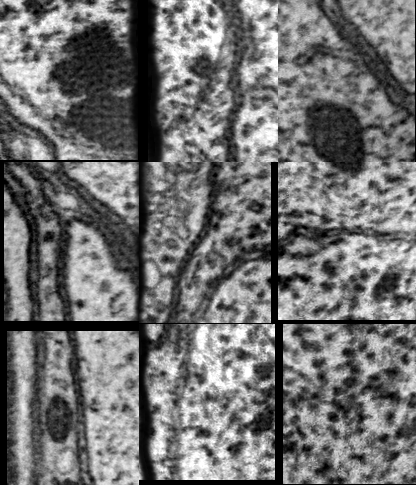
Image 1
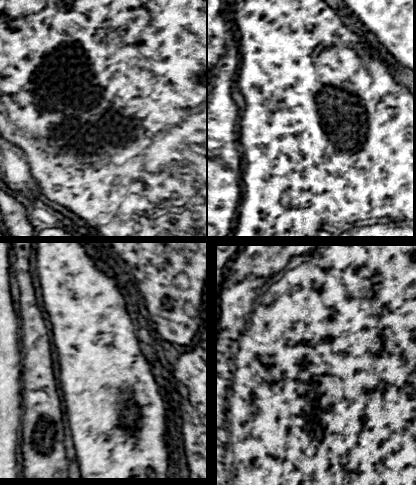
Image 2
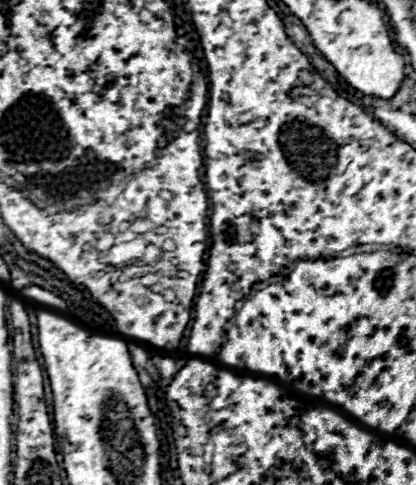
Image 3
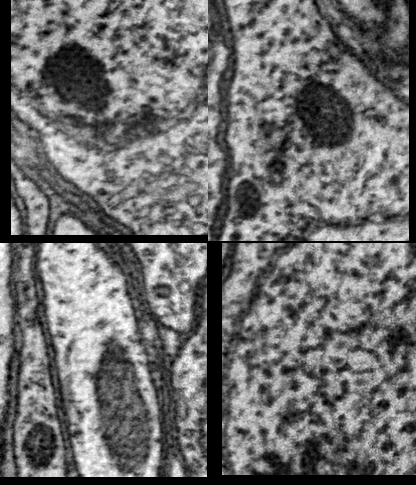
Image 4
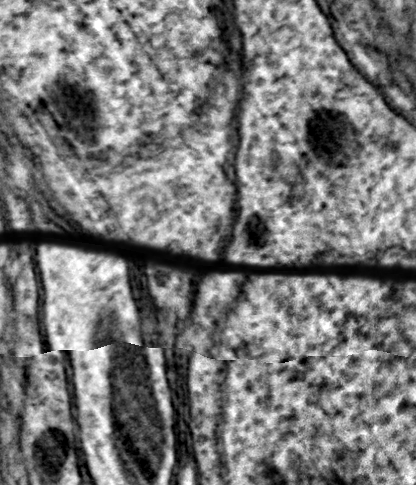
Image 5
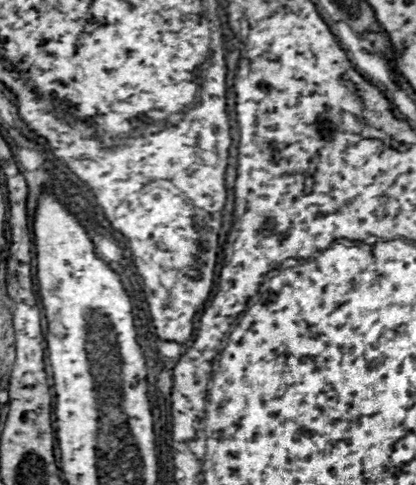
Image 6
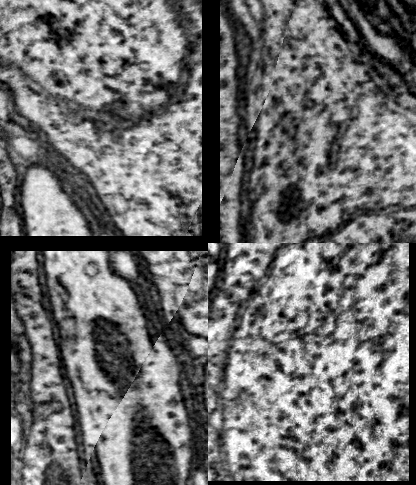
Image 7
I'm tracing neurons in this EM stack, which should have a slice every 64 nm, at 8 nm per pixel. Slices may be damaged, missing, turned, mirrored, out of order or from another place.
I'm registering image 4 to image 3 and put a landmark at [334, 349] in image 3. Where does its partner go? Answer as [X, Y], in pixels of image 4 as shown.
[371, 307]

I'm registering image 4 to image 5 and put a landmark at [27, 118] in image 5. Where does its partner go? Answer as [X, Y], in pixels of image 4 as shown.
[32, 93]

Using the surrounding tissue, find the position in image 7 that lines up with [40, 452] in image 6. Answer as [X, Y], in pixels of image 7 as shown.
[64, 467]

